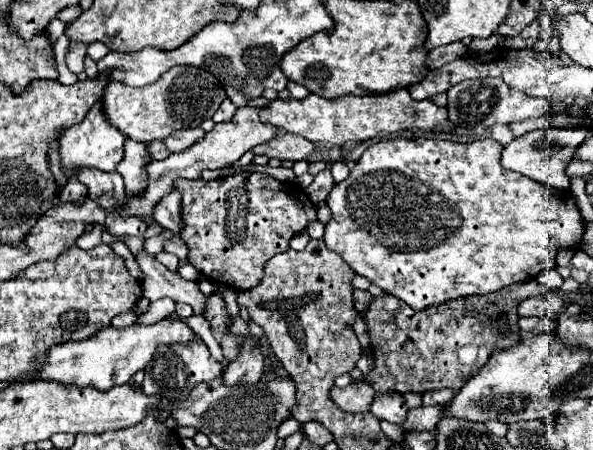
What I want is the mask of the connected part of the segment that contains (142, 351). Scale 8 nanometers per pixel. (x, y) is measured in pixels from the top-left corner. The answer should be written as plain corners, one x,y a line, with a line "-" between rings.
161,319
151,325
135,323
123,329
115,329
109,325
85,341
69,341
49,349
47,363
45,367
39,367
35,377
45,381
53,379
59,383
79,385
79,387
91,385
95,389
105,391
109,387
129,383
137,371
145,369
159,343
191,343
195,337
197,335
193,333
193,329
179,319

